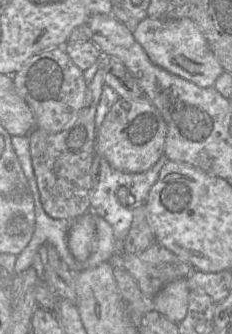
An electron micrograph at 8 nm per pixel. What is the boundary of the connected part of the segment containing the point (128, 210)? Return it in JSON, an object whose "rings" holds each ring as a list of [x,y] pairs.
{"rings":[[[162,155],[149,170],[142,173],[127,173],[113,169],[106,160],[95,156],[93,162],[94,188],[89,211],[110,224],[118,243],[121,243],[127,236],[133,221],[134,210],[144,204],[150,189],[158,179],[160,169],[167,162],[168,159]]]}

